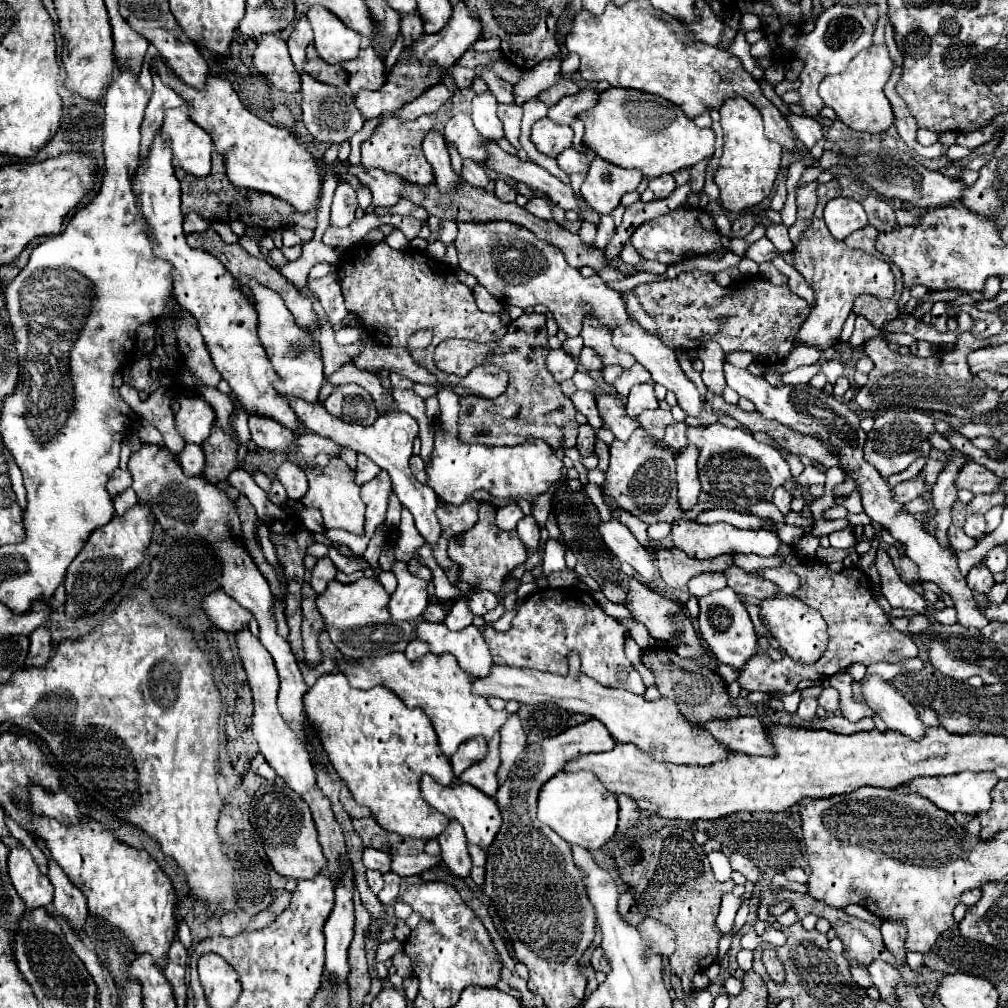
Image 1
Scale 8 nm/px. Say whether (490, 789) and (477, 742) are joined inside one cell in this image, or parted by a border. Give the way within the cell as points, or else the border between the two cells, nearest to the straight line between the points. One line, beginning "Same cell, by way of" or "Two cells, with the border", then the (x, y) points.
Two cells, with the border (456, 779), (466, 769), (469, 769), (473, 764), (481, 763), (486, 758), (486, 755), (488, 754), (487, 740)

